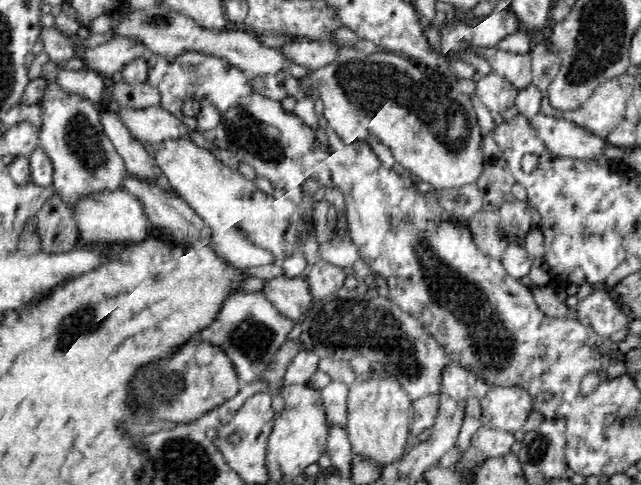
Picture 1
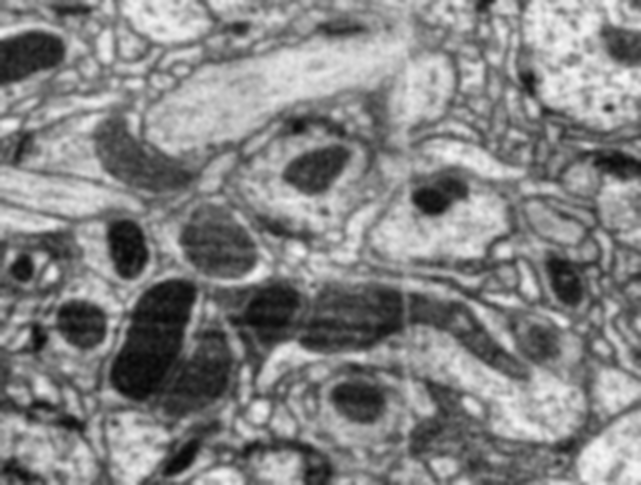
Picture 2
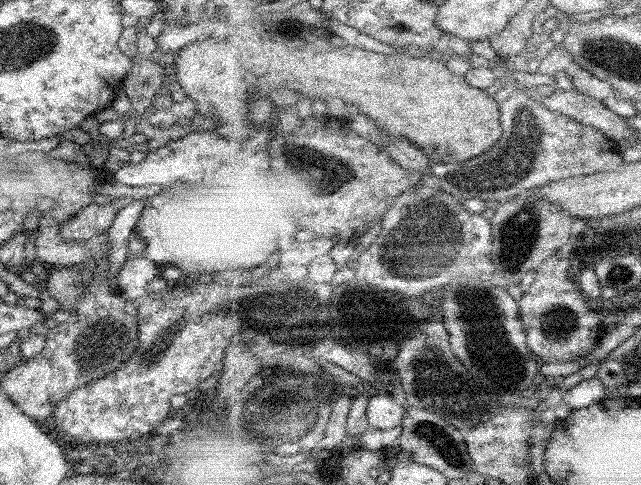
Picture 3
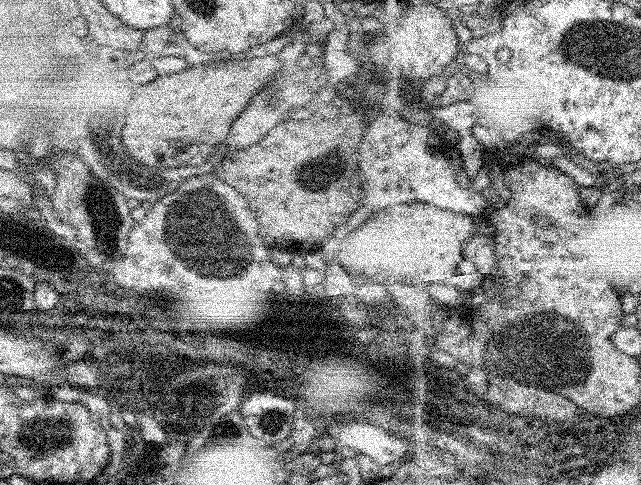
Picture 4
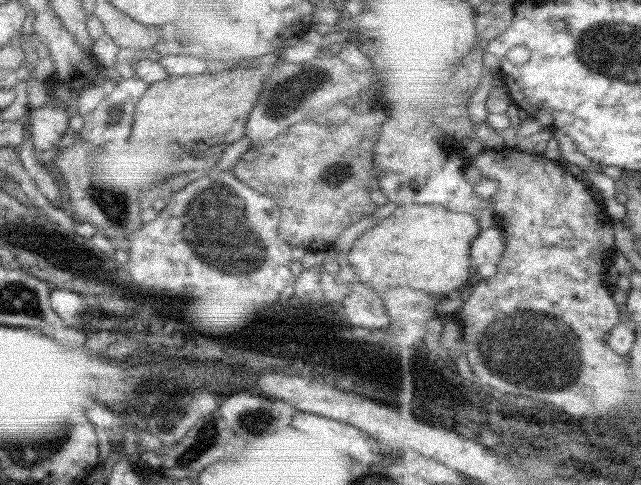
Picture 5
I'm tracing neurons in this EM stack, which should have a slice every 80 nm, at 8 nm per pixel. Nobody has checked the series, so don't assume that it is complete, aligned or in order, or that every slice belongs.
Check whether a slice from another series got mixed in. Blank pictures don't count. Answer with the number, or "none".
1

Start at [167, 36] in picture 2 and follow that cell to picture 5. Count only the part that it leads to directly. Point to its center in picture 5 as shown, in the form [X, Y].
[147, 0]

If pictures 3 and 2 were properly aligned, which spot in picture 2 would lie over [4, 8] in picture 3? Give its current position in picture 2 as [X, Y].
[636, 8]

